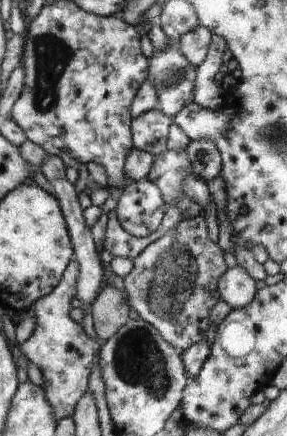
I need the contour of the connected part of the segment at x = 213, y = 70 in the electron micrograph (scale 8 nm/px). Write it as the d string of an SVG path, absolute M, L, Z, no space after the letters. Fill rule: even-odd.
M213 35L208 57L198 67L198 76L195 78L194 102L201 108L212 111L226 103L226 93L219 84L215 83L215 76L223 64L222 56L226 48L226 40Z

